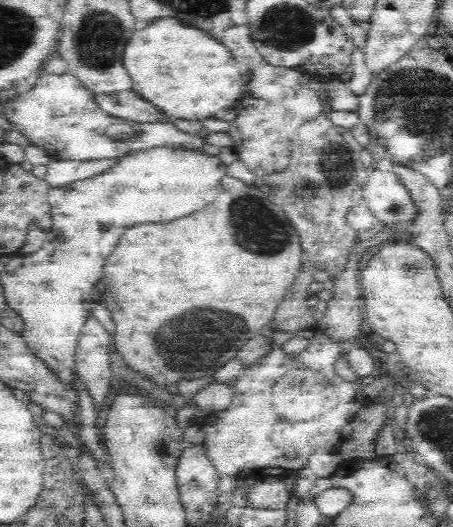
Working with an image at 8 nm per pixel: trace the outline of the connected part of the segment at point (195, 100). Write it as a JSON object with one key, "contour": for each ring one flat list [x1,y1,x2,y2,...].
{"contour":[[158,19,142,31,134,31,123,55,124,67,128,69,132,79,132,91,146,99,152,107,160,109,165,117,202,121,214,117,220,111,230,109,242,97,244,76,238,73,243,72,239,67,236,69,236,63,228,49,200,29,180,25,178,19]]}

